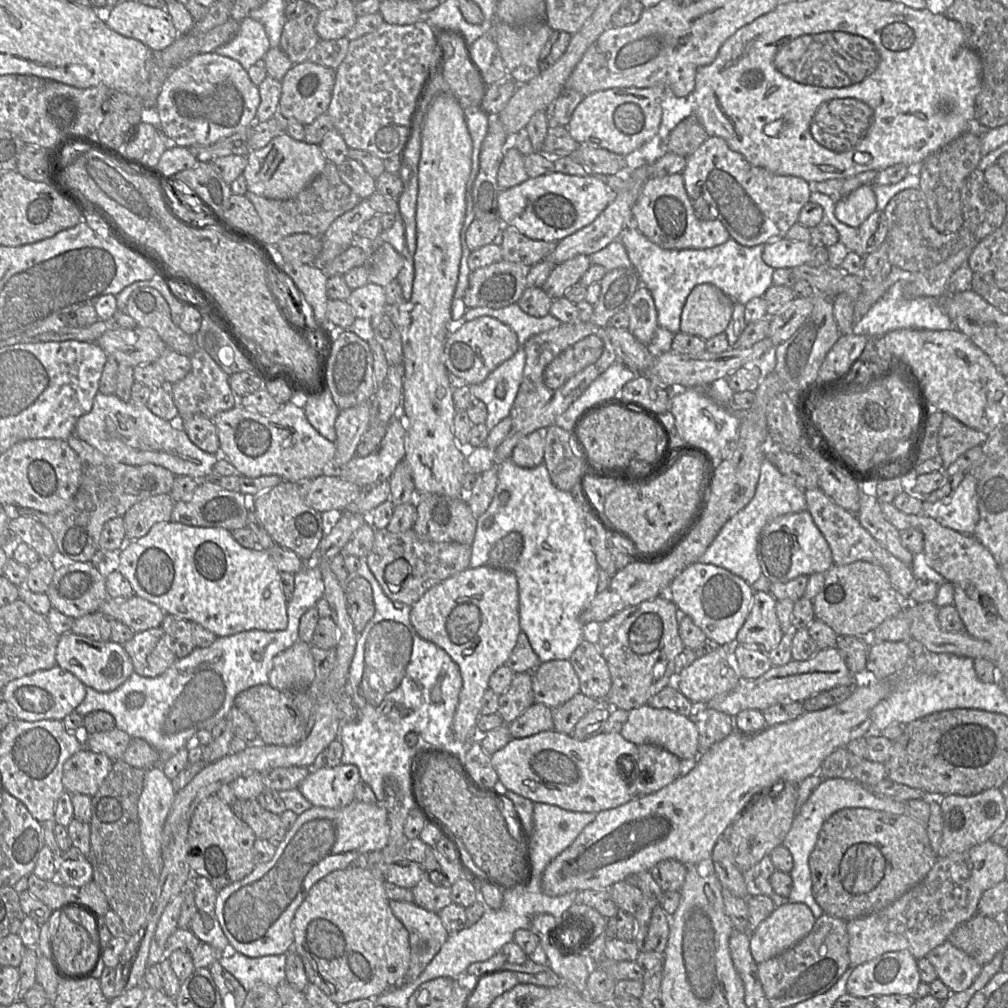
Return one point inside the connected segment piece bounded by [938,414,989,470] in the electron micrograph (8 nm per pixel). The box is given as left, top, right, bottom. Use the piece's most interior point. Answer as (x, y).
(955, 438)

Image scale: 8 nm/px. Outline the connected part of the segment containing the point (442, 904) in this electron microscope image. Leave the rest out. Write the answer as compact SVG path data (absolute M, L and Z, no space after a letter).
M425 871L419 883L411 890L413 902L417 906L436 914L452 903L451 888L435 885L430 873Z

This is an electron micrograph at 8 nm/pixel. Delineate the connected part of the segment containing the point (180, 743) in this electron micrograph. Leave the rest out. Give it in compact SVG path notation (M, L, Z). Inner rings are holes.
M306 563L294 574L294 591L287 602L288 625L285 630L250 630L218 637L209 647L197 647L188 656L177 659L157 677L143 677L133 672L119 688L111 692L99 692L86 687L86 697L74 711L83 717L99 710L109 712L115 718L116 728L131 737L144 739L157 750L162 766L179 750L191 745L199 730L211 730L225 719L241 692L256 685L268 684L273 659L299 640L300 618L315 607L322 597L324 582L320 568L316 563ZM133 692L144 695L144 704L130 710L126 701Z

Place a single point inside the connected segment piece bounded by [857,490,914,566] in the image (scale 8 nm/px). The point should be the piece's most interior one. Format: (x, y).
(870, 515)

